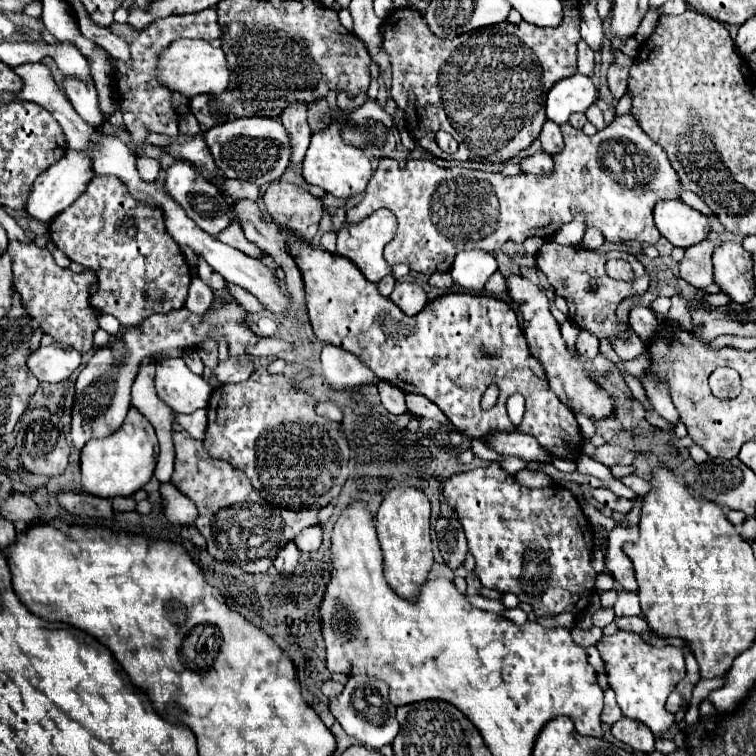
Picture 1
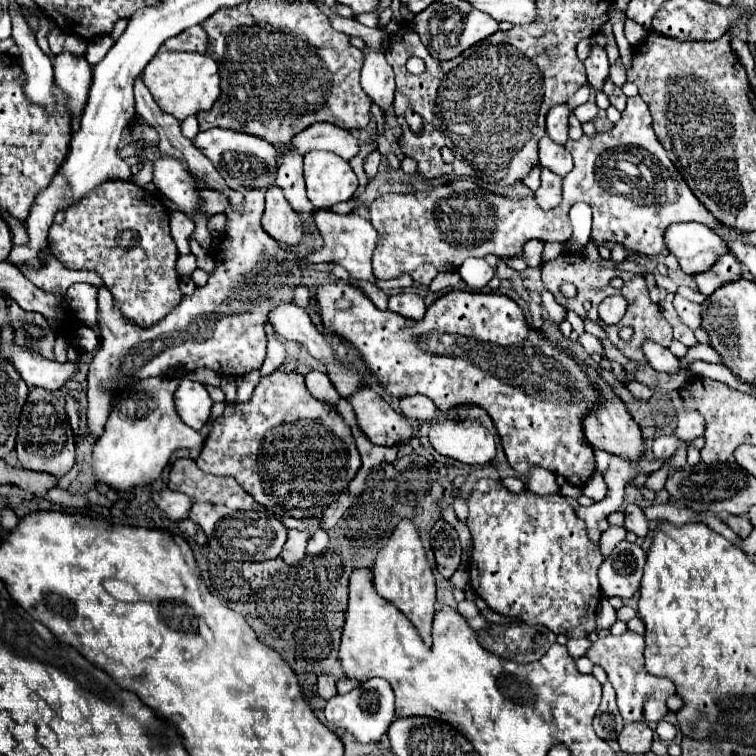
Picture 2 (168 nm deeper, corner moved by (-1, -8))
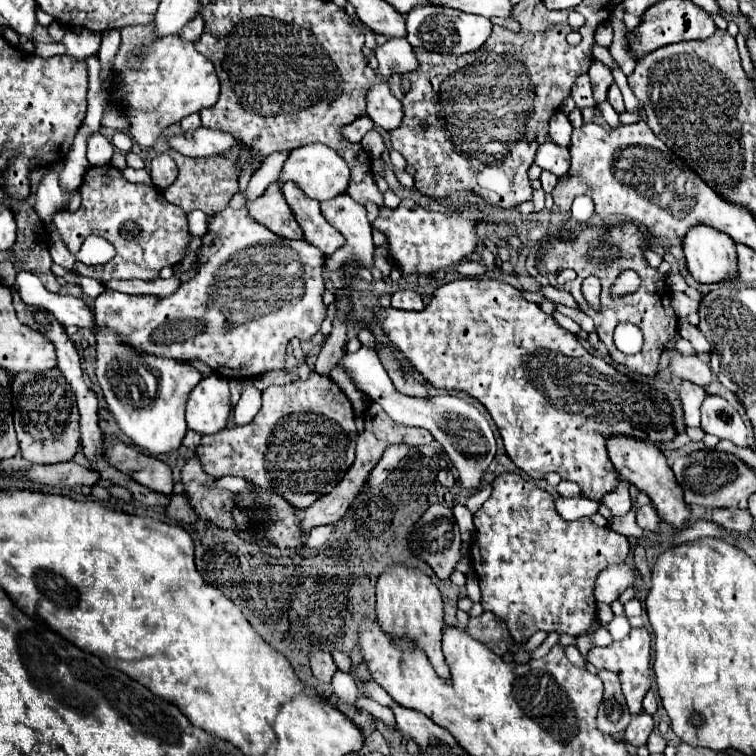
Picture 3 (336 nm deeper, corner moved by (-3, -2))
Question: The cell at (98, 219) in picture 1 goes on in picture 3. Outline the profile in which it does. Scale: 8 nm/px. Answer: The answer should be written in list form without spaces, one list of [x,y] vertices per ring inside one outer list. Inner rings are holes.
[[[113,165],[89,167],[79,191],[83,197],[81,207],[75,213],[61,211],[53,217],[61,239],[75,255],[85,237],[99,235],[117,249],[117,255],[107,265],[97,267],[87,267],[75,261],[75,273],[93,277],[101,283],[107,283],[111,279],[153,281],[159,277],[159,271],[163,267],[175,267],[181,263],[183,251],[187,249],[187,243],[191,243],[187,215],[181,207],[171,205],[165,199],[163,191],[149,185],[129,183]]]

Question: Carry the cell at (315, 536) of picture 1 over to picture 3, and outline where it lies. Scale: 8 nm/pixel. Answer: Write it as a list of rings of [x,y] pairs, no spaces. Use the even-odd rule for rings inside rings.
[[[323,525],[323,527],[315,527],[309,531],[307,535],[307,547],[316,548],[324,545],[331,536],[331,525]]]

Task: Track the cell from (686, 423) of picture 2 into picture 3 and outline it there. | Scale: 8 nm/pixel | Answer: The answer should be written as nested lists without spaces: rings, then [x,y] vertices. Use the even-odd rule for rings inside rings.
[[[707,395],[701,405],[701,427],[719,439],[731,439],[739,447],[747,447],[747,429],[741,415],[717,395]]]

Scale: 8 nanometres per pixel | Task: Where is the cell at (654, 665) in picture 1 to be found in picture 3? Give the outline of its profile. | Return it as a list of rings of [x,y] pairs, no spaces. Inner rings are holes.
[[[645,627],[631,629],[627,637],[613,641],[609,647],[593,647],[589,651],[589,661],[593,665],[597,665],[599,669],[609,669],[619,675],[629,711],[631,711],[631,715],[637,715],[641,711],[645,693],[651,689],[651,635],[649,635],[649,631]]]

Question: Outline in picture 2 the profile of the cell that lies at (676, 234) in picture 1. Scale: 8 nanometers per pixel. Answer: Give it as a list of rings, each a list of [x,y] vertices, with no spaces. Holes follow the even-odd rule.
[[[675,223],[665,231],[665,247],[689,275],[707,271],[719,255],[727,253],[725,241],[701,223]]]

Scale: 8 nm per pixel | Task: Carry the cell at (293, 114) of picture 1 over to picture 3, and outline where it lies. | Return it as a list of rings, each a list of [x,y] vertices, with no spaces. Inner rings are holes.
[[[295,183],[283,185],[283,197],[291,207],[299,227],[303,229],[305,241],[319,247],[325,257],[333,255],[335,249],[339,249],[345,243],[343,235],[321,215],[319,201],[307,197]]]

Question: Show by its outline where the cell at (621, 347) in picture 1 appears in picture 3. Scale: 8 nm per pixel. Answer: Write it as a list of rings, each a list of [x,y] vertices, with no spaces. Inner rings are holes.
[[[541,285],[541,291],[539,291],[543,297],[547,297],[551,303],[557,303],[557,305],[565,305],[565,307],[573,307],[573,309],[579,309],[575,299],[571,297],[571,293],[563,291],[563,289],[555,289],[551,285]]]

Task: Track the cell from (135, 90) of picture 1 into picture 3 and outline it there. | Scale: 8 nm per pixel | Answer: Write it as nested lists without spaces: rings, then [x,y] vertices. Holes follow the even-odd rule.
[[[197,15],[195,19],[191,19],[191,23],[187,27],[183,27],[181,37],[187,41],[197,41],[201,37],[201,31],[203,31],[203,17]]]

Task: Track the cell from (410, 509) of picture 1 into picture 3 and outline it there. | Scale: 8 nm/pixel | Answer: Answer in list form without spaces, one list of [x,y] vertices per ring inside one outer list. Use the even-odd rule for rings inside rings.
[[[389,567],[377,581],[377,621],[395,641],[407,637],[411,643],[421,647],[427,653],[435,673],[443,677],[443,681],[451,683],[449,667],[441,651],[441,633],[445,627],[441,593],[427,575],[419,573],[417,569]]]

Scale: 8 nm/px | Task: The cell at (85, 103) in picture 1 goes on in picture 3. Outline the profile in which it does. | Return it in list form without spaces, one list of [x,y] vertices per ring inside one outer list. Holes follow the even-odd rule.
[[[69,29],[63,37],[63,43],[67,47],[67,55],[73,59],[87,59],[89,55],[95,55],[101,45],[101,35],[87,29]]]

